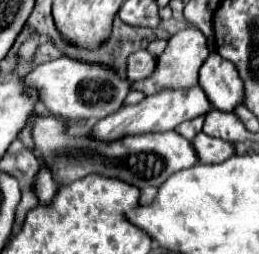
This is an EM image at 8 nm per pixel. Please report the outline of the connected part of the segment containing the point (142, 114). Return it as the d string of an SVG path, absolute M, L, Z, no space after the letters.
M194 85L190 89L162 89L154 95L148 95L142 103L138 105L128 105L118 109L116 113L100 119L94 127L92 127L92 135L96 139L102 141L114 141L120 139L124 135L132 135L132 133L148 133L148 131L170 131L174 129L178 123L182 121L190 121L196 119L200 115L206 115L212 109L206 93L202 91L200 85Z

